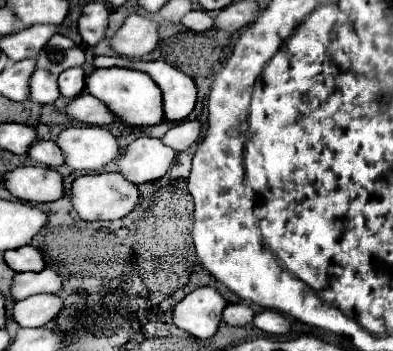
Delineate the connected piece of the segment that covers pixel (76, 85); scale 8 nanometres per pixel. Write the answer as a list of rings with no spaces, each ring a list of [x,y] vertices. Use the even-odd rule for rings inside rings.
[[[70,68],[58,76],[58,88],[60,94],[68,98],[76,98],[84,90],[84,70],[82,68]]]

